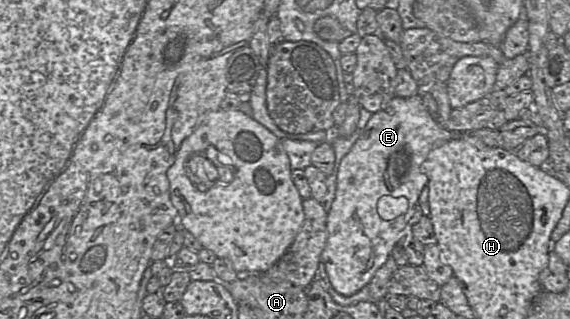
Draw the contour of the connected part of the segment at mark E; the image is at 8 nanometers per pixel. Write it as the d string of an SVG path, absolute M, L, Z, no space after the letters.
M421 94L408 98L394 96L383 109L372 113L361 135L339 164L335 197L327 212L327 240L321 261L332 287L338 293L351 296L370 283L376 271L391 256L398 238L407 232L407 221L414 212L422 189L428 184L428 177L421 166L429 152L438 144L461 135L472 135L490 147L513 151L499 130L486 127L471 132L451 132L439 126L425 108Z

